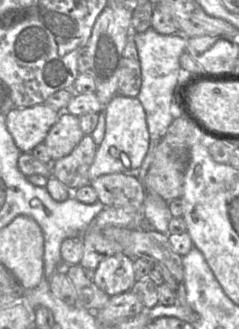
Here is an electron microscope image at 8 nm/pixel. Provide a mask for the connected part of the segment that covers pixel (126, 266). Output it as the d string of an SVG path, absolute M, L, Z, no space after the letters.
M123 253L102 260L93 278L93 283L110 297L130 291L135 282L133 260Z

